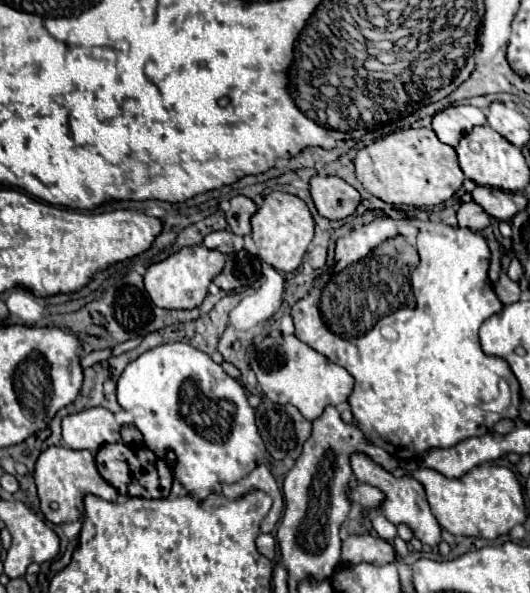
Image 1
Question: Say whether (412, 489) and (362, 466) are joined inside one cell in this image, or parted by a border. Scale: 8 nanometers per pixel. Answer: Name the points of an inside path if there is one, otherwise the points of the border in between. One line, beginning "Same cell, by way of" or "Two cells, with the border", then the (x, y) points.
Same cell, by way of (386, 486)

